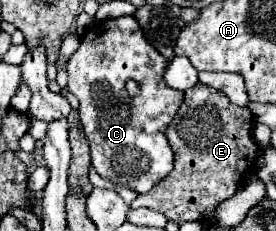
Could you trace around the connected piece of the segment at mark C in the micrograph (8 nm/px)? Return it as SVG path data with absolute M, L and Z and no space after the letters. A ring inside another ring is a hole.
M119 16L105 22L95 22L91 30L87 30L87 34L81 38L79 50L71 56L67 64L67 90L79 100L79 120L91 146L91 164L95 166L101 178L119 186L127 186L139 194L149 192L159 180L163 180L173 170L173 150L167 142L165 130L183 102L183 92L173 90L165 84L163 74L167 64L169 60L163 58L145 40L143 30L133 16ZM129 78L139 84L137 96L127 94L125 82Z

